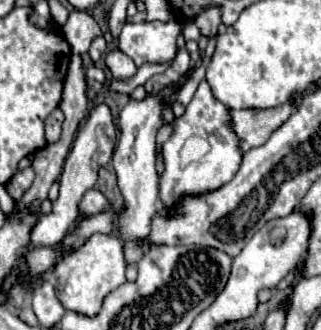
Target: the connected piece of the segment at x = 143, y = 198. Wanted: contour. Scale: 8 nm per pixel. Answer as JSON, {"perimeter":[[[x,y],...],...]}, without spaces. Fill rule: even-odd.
{"perimeter":[[[146,96],[146,100],[130,100],[120,112],[120,140],[114,150],[114,170],[118,176],[118,188],[124,198],[124,208],[120,212],[120,238],[124,244],[126,264],[138,264],[148,250],[148,234],[152,218],[158,212],[158,174],[154,168],[156,154],[156,132],[162,126],[160,120],[162,104],[160,96]]]}

